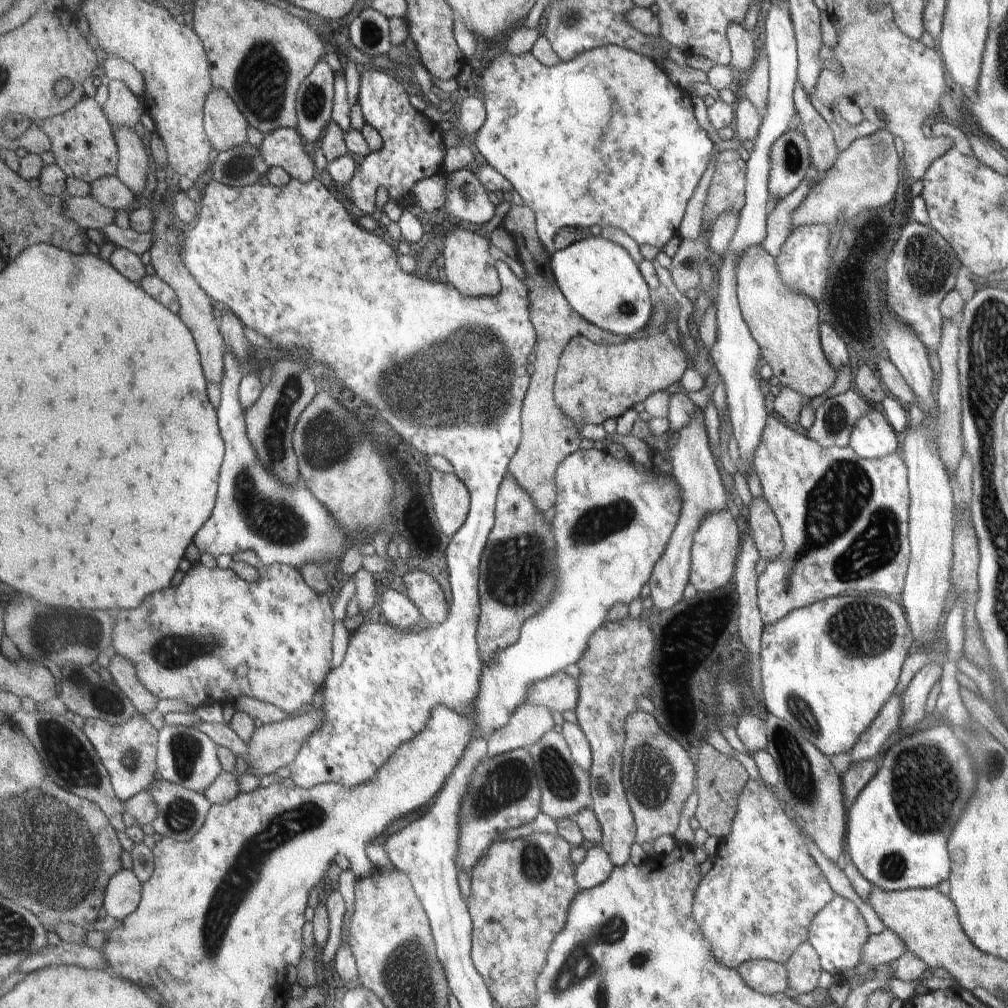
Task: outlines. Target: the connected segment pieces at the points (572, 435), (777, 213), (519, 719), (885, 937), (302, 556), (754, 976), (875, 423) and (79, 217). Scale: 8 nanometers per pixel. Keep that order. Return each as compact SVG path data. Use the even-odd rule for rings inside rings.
M512 204L507 212L501 227L512 234L518 248L518 260L525 270L523 282L529 289L528 303L531 313L531 320L537 331L538 343L536 344L536 359L534 360L534 373L531 377L530 387L527 393L527 400L523 406L522 442L518 446L510 462L509 474L513 475L518 483L534 498L534 503L541 512L553 508L558 501L558 484L556 476L559 465L570 454L577 452L581 446L580 426L567 416L562 408L559 408L553 396L553 386L556 383L558 368L561 364L563 351L566 346L579 335L584 335L588 339L595 341L598 345L616 345L623 343L629 338L647 336L655 332L671 332L673 320L676 314L676 305L668 298L668 304L660 303L653 305L651 318L645 330L635 334L635 336L625 337L616 335L612 332L593 324L583 318L570 304L567 297L563 294L562 288L556 279L552 266L552 255L547 252L546 246L538 237L536 227L536 214L529 204L517 206Z
M810 163L801 182L793 192L781 198L774 204L771 213L765 218L765 238L761 241L761 247L773 258L778 255L783 242L790 234L790 215L795 207L808 193L809 184L818 175L814 166Z
M525 702L518 706L505 726L493 731L488 740L488 756L526 749L557 728L550 708Z
M883 929L878 935L869 935L861 951L861 961L875 968L877 965L889 965L906 951L903 941L889 929Z
M227 346L224 348L224 379L220 384L222 390L222 401L220 404L220 408L218 409L218 423L220 424L220 431L222 432L222 437L226 441L226 458L224 460L222 471L220 472L220 489L218 492L218 498L216 500L216 505L214 508L214 514L211 515L211 518L202 526L201 530L195 535L194 544L198 548L198 550L202 552L208 552L213 556L218 557L219 555L230 554L233 555L236 552L243 552L247 549L251 549L253 552L256 552L259 555L259 558L266 564L272 565L275 563L281 563L296 569L299 569L307 563L315 563L317 560L321 560L321 562L337 562L337 557L343 554L343 547L345 546L346 552L349 550L347 546L349 546L349 540L347 540L347 536L343 533L343 527L335 520L333 516L333 520L331 520L331 516L329 516L329 512L327 512L327 507L323 506L321 502L319 502L318 498L315 498L313 494L311 494L310 489L305 486L304 480L301 479L300 482L294 487L288 487L287 484L283 484L281 481L278 481L273 474L271 474L265 467L264 464L259 460L257 456L256 450L253 448L251 441L248 439L248 434L246 433L246 410L243 408L243 405L240 403L239 391L240 384L243 380L243 377L246 372L246 366L235 356L235 353Z
M765 959L750 960L741 963L735 970L755 992L772 995L788 989L786 968L781 963Z
M873 406L873 409L869 409L855 421L848 447L858 457L878 459L897 452L897 438L883 414Z
M65 192L63 214L67 220L75 221L84 229L101 230L115 222L115 212L103 206L98 199L89 195L74 197Z

